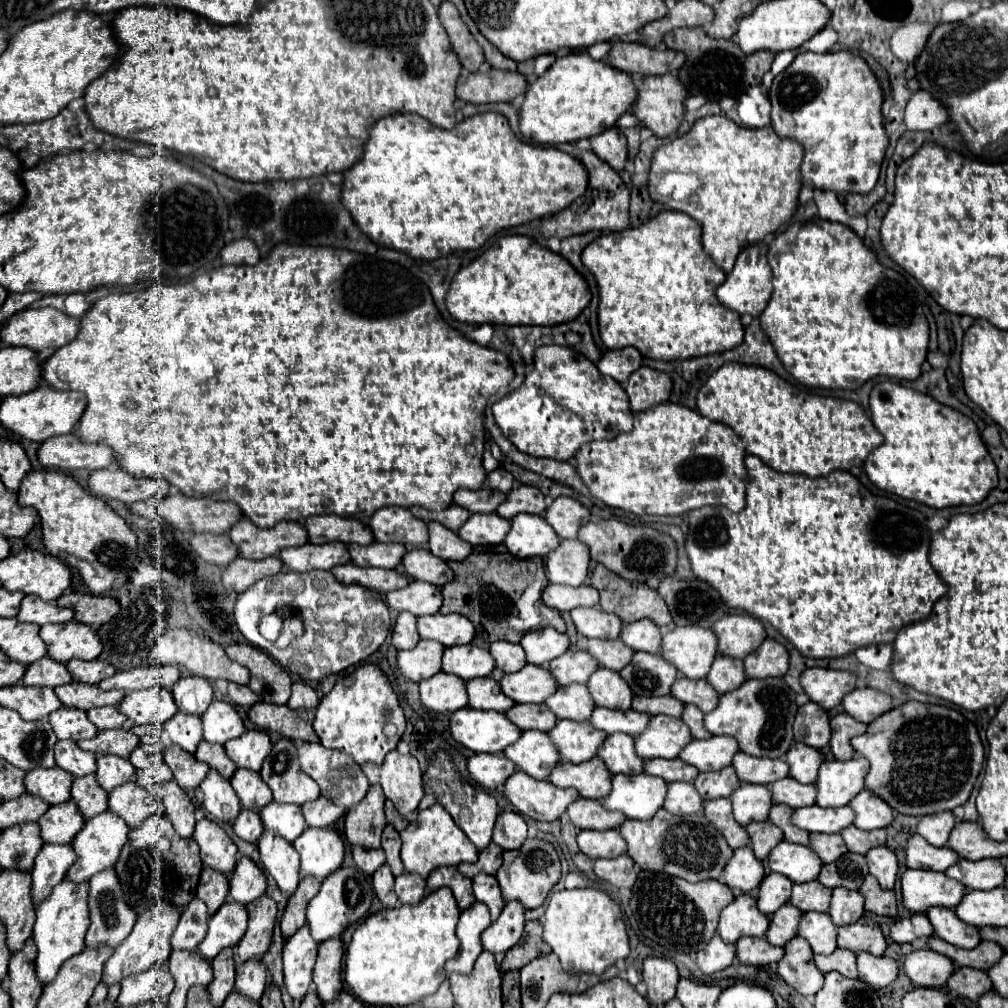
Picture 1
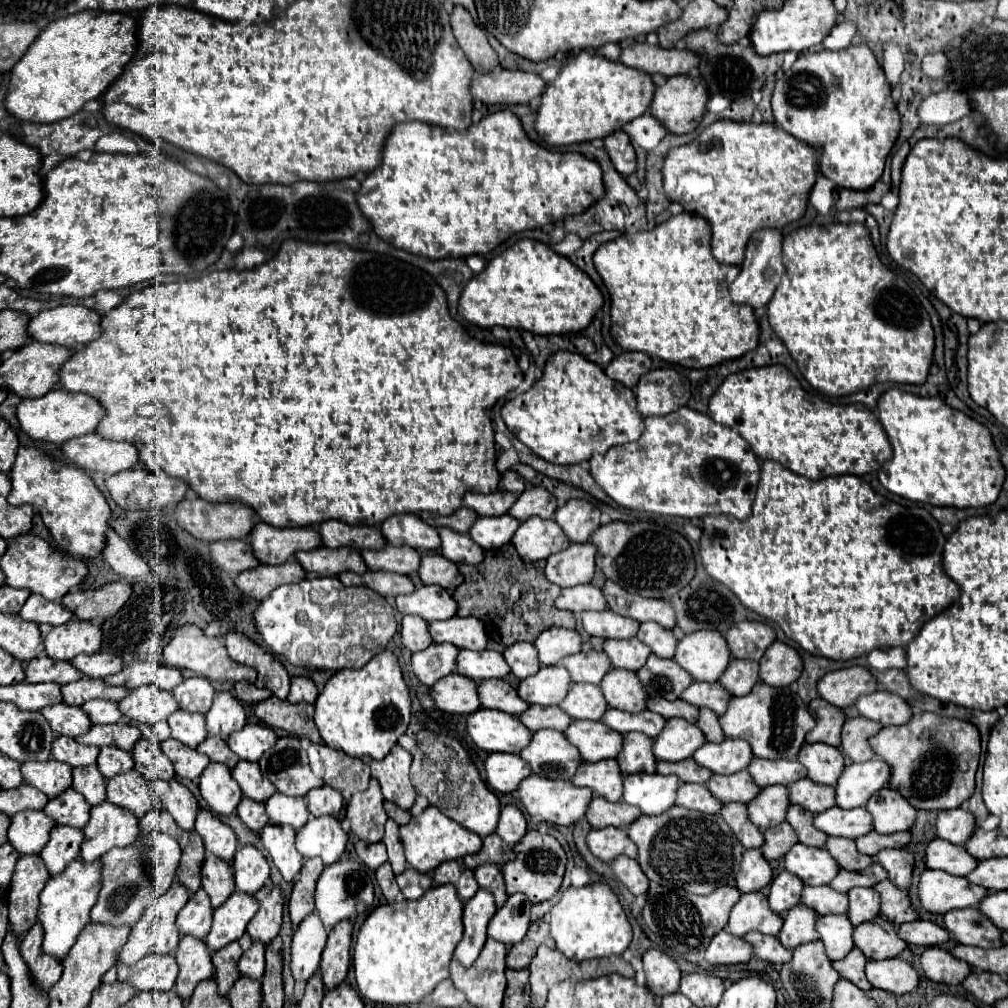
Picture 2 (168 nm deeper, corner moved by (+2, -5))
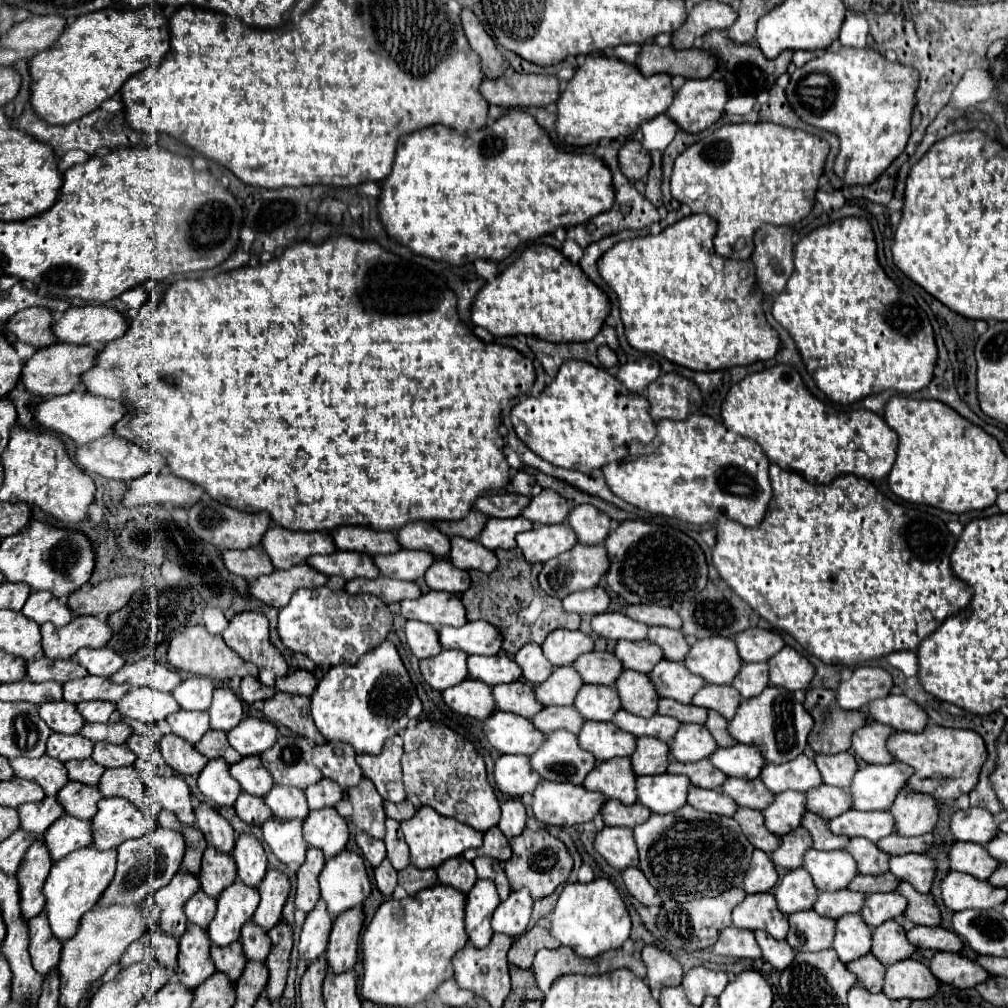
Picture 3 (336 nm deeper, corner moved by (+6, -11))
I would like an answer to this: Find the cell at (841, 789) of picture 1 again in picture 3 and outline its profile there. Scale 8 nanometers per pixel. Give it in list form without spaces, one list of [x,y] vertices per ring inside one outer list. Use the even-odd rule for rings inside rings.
[[[894,761],[890,765],[864,765],[854,775],[854,783],[850,787],[850,793],[854,797],[854,809],[860,809],[860,811],[890,809],[890,803],[894,803],[898,791],[906,787],[906,779],[910,779],[910,775],[914,775],[914,771],[910,771],[910,767],[906,767],[904,763],[898,763],[898,761]]]

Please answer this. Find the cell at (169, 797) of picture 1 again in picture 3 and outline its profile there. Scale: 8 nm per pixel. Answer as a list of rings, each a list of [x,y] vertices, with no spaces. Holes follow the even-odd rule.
[[[174,773],[170,777],[158,777],[158,775],[148,777],[146,789],[164,809],[174,811],[184,825],[194,825],[196,817],[190,799],[190,789],[180,775]]]

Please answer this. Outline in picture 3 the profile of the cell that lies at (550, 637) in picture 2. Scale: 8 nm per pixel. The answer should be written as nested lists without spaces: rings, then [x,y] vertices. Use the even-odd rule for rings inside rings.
[[[558,629],[548,635],[542,645],[544,655],[558,667],[558,665],[572,665],[582,653],[594,649],[594,641],[584,635],[582,631]]]

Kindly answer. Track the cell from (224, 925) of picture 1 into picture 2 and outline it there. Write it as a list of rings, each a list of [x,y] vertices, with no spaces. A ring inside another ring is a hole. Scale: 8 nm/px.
[[[234,891],[228,897],[228,901],[214,911],[212,929],[204,939],[208,949],[214,953],[224,945],[232,943],[234,939],[240,939],[246,931],[248,921],[256,915],[256,911],[258,911],[258,901],[254,897]]]

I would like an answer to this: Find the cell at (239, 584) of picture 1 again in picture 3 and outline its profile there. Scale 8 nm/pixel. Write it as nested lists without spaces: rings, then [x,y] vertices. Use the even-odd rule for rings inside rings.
[[[296,565],[286,571],[274,571],[272,575],[264,575],[250,583],[250,593],[264,601],[266,605],[272,605],[276,609],[286,607],[294,591],[302,587],[322,587],[326,585],[328,577],[324,577],[320,571],[314,571],[310,565]]]

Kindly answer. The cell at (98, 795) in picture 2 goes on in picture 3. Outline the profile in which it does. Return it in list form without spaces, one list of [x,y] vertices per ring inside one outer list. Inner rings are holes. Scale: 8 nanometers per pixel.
[[[76,759],[76,761],[66,761],[64,763],[68,769],[68,777],[72,781],[80,781],[86,785],[98,785],[104,767],[98,767],[98,763],[94,763],[92,759]]]

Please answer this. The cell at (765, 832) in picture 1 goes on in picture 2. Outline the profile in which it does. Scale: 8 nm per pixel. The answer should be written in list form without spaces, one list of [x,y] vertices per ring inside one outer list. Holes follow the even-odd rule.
[[[782,823],[778,827],[770,827],[764,833],[764,845],[762,845],[762,855],[772,861],[782,857],[794,843],[798,843],[794,829],[788,823]]]

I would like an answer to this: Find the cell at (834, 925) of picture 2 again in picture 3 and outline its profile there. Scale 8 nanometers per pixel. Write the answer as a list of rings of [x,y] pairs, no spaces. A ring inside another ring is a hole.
[[[846,913],[836,923],[836,937],[832,945],[842,959],[850,963],[870,953],[872,947],[872,927],[868,927],[860,913]]]

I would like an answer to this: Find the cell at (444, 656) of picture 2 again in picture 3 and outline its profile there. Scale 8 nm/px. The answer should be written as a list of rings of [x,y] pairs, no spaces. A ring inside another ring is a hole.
[[[444,649],[436,657],[422,659],[420,671],[432,689],[444,691],[452,685],[462,683],[468,677],[466,659],[468,659],[468,655],[464,651],[446,651]]]

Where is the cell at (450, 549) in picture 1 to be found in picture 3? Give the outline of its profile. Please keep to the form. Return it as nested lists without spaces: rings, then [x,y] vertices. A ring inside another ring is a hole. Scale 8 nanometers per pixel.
[[[454,537],[452,539],[452,551],[450,551],[450,561],[458,569],[470,571],[478,569],[482,573],[490,573],[498,567],[498,557],[490,549],[482,547],[478,541]]]

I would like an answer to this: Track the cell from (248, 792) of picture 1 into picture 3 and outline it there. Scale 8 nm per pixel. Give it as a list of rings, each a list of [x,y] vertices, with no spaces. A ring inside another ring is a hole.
[[[260,755],[242,757],[238,763],[234,763],[230,767],[230,773],[242,785],[242,791],[246,791],[250,795],[264,797],[274,785],[274,781],[272,781],[270,773],[266,771],[266,767],[262,767]]]

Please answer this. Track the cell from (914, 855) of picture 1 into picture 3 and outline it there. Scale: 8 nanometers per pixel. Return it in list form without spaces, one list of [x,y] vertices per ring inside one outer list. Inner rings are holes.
[[[956,843],[950,849],[950,869],[988,879],[1000,867],[998,859],[986,855],[986,847],[978,843]]]

